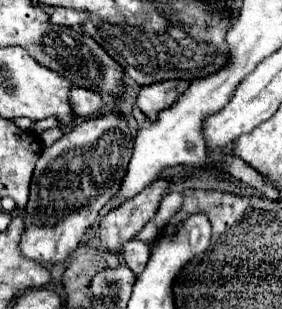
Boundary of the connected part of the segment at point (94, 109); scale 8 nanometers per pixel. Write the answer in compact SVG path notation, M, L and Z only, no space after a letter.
M78 86L70 88L70 102L78 116L90 118L98 116L98 110L104 104L96 92L86 90L86 88L78 88Z

